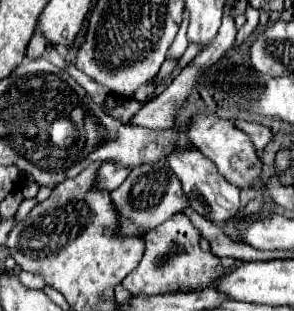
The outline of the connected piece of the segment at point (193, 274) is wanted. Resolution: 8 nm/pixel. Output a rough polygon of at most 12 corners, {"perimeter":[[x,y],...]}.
{"perimeter":[[176,213],[146,233],[122,285],[134,293],[202,291],[226,273]]}

